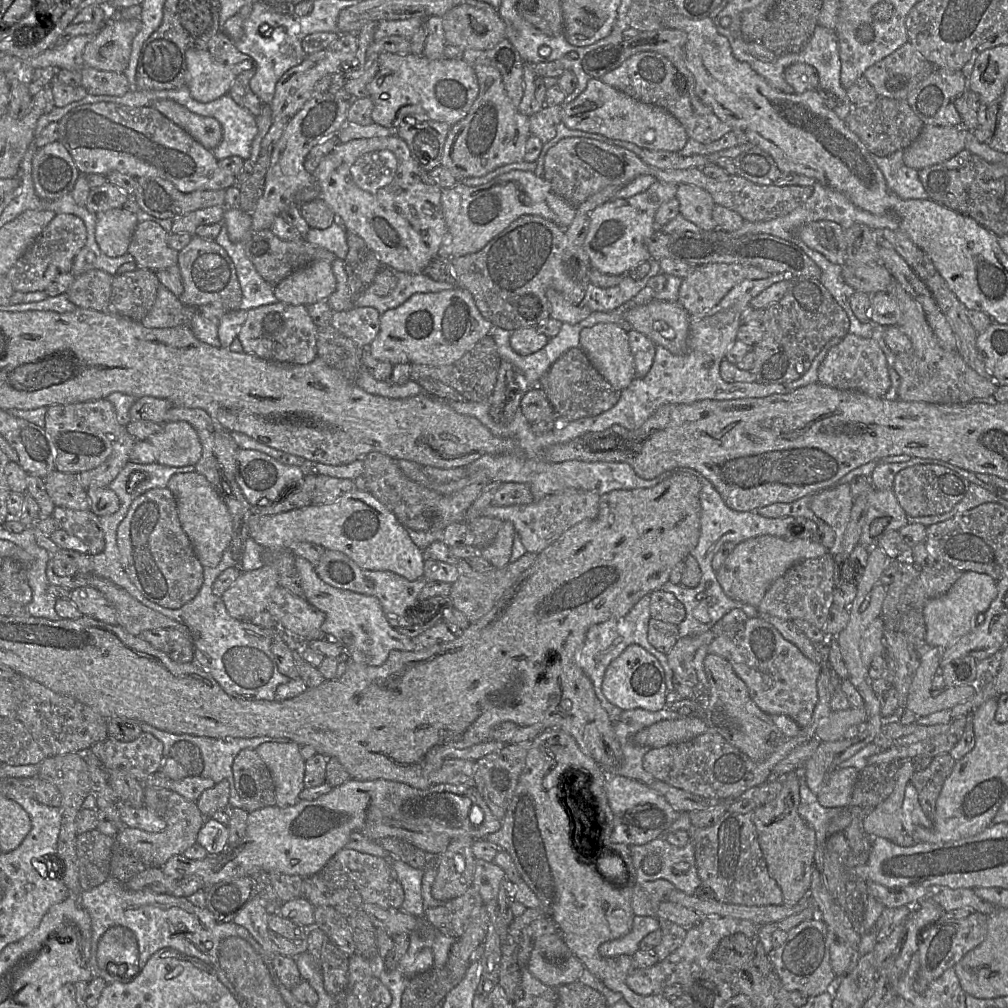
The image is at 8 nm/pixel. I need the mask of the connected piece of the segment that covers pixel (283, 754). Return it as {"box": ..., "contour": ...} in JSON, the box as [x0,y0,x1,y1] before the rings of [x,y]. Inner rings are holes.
{"box":[255,742,306,808],"contour":[[[267,742],[255,749],[270,770],[275,786],[275,805],[280,808],[295,805],[299,801],[300,793],[305,789],[304,774],[306,761],[301,756],[300,747],[300,745],[294,742]]]}

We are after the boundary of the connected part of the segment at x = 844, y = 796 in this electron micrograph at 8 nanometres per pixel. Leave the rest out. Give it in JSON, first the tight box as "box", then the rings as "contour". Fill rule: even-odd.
{"box":[816,767,859,808],"contour":[[[852,767],[833,771],[816,795],[819,804],[825,808],[847,808],[858,773],[859,771]]]}

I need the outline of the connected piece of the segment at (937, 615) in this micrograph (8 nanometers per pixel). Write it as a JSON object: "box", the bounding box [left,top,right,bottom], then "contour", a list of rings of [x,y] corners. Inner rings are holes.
{"box":[923,572,997,650],"contour":[[[963,572],[950,590],[927,601],[923,608],[926,624],[925,642],[928,646],[944,650],[975,626],[976,619],[984,614],[997,596],[997,581],[987,574]]]}

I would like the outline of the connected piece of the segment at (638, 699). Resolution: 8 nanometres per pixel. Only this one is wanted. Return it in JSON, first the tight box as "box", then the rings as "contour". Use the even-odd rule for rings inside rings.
{"box":[602,644,666,711],"contour":[[[637,644],[627,646],[607,667],[602,693],[605,698],[622,711],[644,709],[659,711],[666,705],[665,675],[659,661]]]}

